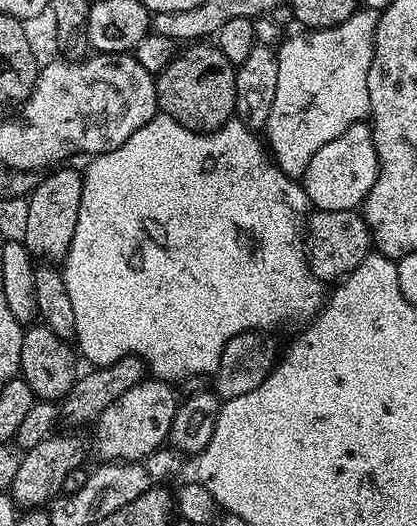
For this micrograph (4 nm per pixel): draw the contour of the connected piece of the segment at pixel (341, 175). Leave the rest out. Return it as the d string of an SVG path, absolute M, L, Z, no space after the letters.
M360 121L311 155L311 163L307 163L299 184L314 210L347 212L356 210L364 202L376 178L377 152L373 131L365 121Z

